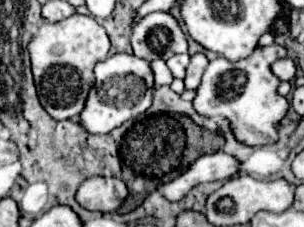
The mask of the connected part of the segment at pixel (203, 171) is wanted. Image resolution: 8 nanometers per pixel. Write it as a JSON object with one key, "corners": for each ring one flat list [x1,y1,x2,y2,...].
{"corners":[[216,150,212,154,204,154,198,160,194,160,186,172,182,172,176,180,170,180,168,184,160,184,160,192,176,202,182,200,190,188,212,182,212,180,228,180,238,174,238,160,234,156,228,156,224,150]]}

